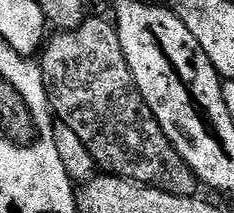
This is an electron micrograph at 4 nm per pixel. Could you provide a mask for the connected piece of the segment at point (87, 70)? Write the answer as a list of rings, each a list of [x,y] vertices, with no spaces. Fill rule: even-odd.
[[[88,17],[75,30],[60,31],[44,45],[39,63],[51,111],[78,135],[106,175],[123,177],[175,197],[197,196],[197,176],[171,146],[139,94],[116,25],[107,21],[104,17]]]

